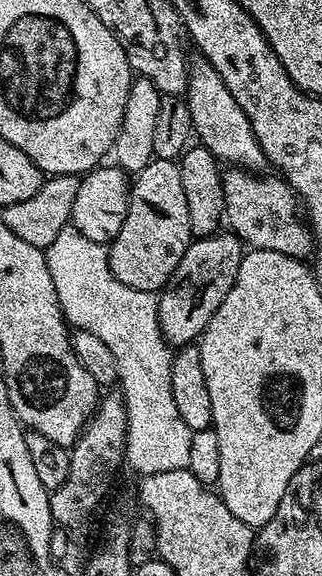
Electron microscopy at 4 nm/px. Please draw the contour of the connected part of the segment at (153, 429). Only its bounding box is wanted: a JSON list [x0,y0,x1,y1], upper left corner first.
[44,224,193,476]

